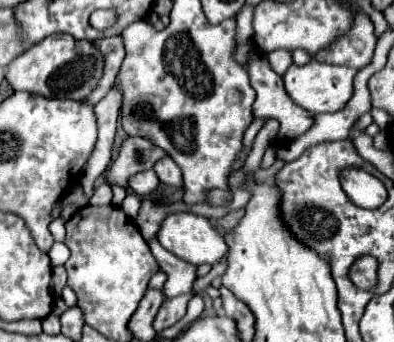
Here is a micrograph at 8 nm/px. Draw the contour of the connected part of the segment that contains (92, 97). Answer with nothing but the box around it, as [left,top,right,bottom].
[81,36,125,104]

